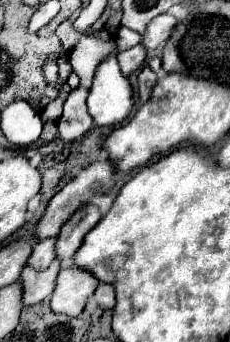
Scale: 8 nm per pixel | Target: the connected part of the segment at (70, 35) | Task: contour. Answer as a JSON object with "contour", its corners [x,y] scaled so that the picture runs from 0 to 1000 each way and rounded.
{"contour":[[[309,61],[248,79],[248,108],[265,114],[283,155],[300,155],[300,149],[317,143],[317,132],[343,120],[352,102],[361,102],[361,96],[343,96],[343,91],[326,91],[326,79],[309,79]]]}

